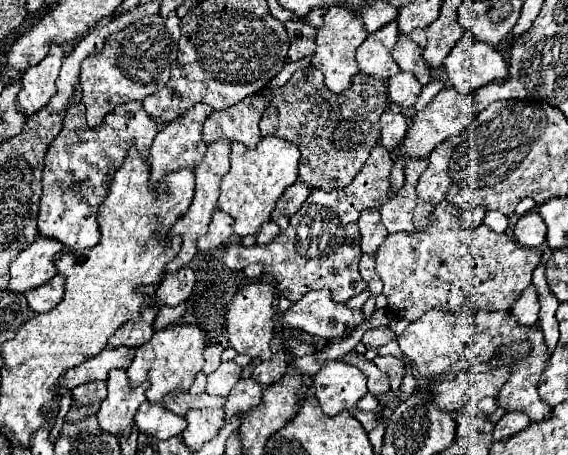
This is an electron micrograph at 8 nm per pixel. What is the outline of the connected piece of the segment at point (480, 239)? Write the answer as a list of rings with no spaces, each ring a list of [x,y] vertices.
[[[438,203],[434,209],[432,209],[432,221],[428,227],[424,227],[424,231],[414,231],[412,235],[408,233],[390,233],[386,237],[386,241],[380,245],[378,253],[376,253],[376,273],[380,275],[380,279],[384,281],[384,295],[388,299],[388,305],[386,305],[386,315],[388,317],[394,317],[394,319],[408,319],[408,321],[416,321],[420,319],[426,311],[430,309],[440,309],[440,311],[460,311],[466,303],[472,305],[472,311],[510,311],[516,303],[516,299],[528,289],[530,281],[532,281],[532,273],[534,269],[538,267],[540,263],[540,255],[542,251],[540,249],[528,249],[528,247],[520,247],[510,235],[506,233],[494,233],[490,231],[486,225],[480,225],[476,229],[464,229],[462,227],[462,217],[460,217],[460,209],[458,207],[452,207],[452,203]]]

